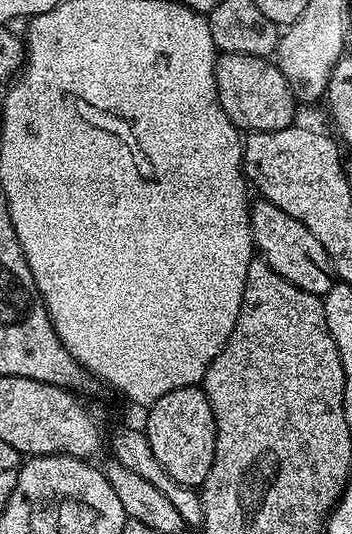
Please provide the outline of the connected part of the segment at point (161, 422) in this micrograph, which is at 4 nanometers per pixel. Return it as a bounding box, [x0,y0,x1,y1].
[143,385,217,487]

